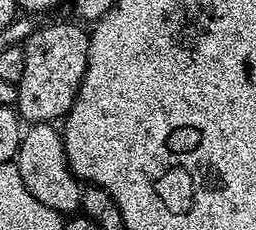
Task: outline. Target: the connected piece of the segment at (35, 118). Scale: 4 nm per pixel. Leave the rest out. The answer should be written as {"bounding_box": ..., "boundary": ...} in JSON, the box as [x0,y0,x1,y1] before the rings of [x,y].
{"bounding_box":[16,22,90,124],"boundary":[[[81,22],[50,23],[47,27],[39,26],[29,35],[22,47],[24,53],[24,77],[20,77],[18,84],[18,101],[16,111],[27,124],[49,123],[61,120],[72,109],[74,99],[86,75],[88,65],[88,45],[90,44],[90,31]]]}

